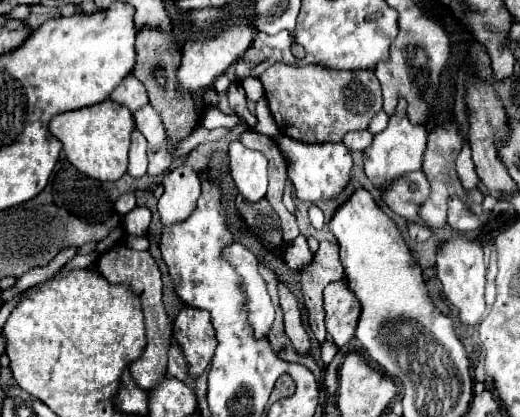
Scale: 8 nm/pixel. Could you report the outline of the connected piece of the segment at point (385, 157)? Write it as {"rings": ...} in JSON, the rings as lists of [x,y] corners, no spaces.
{"rings":[[[399,98],[396,114],[390,116],[388,128],[374,136],[374,144],[364,150],[364,170],[372,184],[384,192],[392,180],[398,176],[406,176],[406,172],[414,172],[422,168],[422,158],[426,152],[426,130],[422,126],[414,126],[406,114],[407,103]]]}

